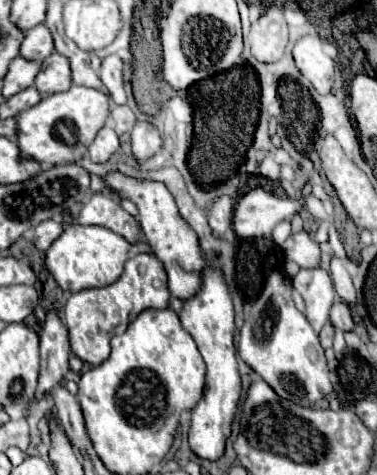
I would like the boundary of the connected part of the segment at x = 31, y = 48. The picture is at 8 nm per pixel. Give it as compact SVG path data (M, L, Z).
M37 24L35 28L25 32L25 40L21 44L21 56L27 60L45 60L53 52L53 36L45 24Z

